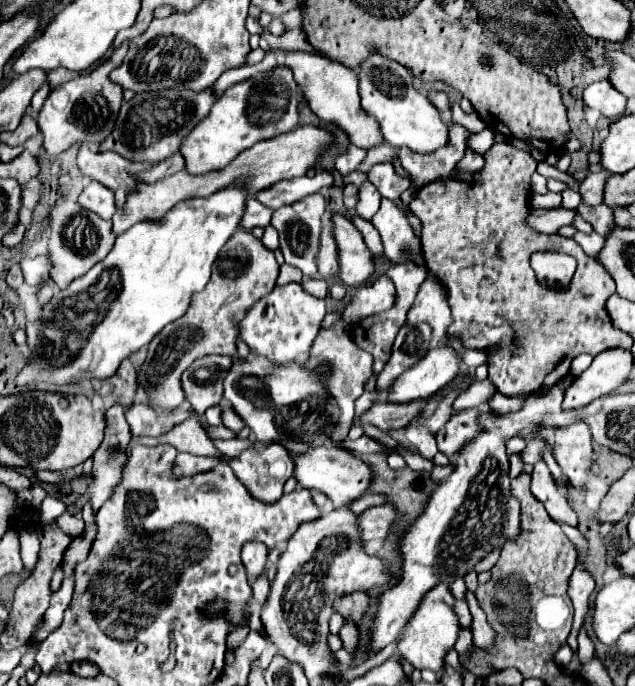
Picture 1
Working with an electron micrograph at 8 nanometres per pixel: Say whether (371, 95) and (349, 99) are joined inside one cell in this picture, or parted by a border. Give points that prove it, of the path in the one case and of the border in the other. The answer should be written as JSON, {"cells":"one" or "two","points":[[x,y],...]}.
{"cells":"two","points":[[357,76],[362,109],[364,109],[367,116],[371,116],[373,120],[377,121],[377,126],[380,128],[383,140]]}

